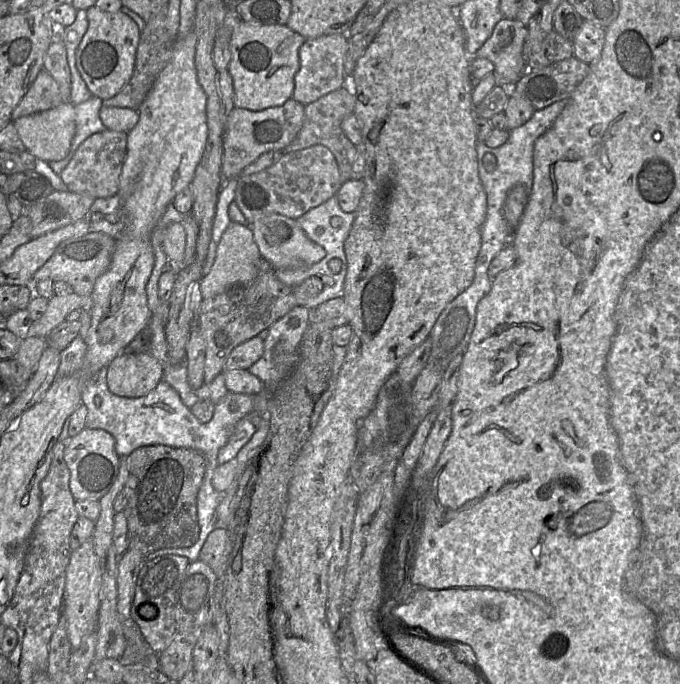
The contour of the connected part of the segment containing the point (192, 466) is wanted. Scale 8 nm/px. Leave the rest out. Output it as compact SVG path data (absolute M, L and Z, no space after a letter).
M153 444L135 449L126 457L126 463L129 472L137 479L137 487L124 510L128 526L128 549L148 555L163 548L189 548L193 546L200 534L197 496L206 470L205 456L191 448Z

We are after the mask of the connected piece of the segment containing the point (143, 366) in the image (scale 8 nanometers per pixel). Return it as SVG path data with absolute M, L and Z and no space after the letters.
M148 352L120 353L107 367L107 385L117 396L138 398L163 379L163 365Z

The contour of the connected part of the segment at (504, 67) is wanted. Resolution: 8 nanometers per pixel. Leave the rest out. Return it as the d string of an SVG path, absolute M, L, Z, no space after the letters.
M503 17L474 55L493 62L496 85L511 89L528 71L522 53L527 34L519 20Z

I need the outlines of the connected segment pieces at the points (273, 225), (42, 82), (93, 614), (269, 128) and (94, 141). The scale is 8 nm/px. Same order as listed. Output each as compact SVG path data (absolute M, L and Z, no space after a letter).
M276 213L266 214L256 219L251 228L261 256L275 270L312 265L321 261L326 255L324 247L311 240L296 219Z
M43 68L11 113L11 120L51 109L62 103L57 82Z
M92 539L72 551L66 569L63 594L62 615L66 621L66 629L72 649L79 647L83 638L96 631L100 608L100 591L102 585L102 570Z
M290 98L283 105L260 111L234 107L230 112L224 131L222 177L224 180L238 178L243 169L263 153L284 150L296 137L304 119L305 105Z
M105 129L86 138L61 171L60 177L69 191L87 194L95 199L117 194L126 155L127 133Z

